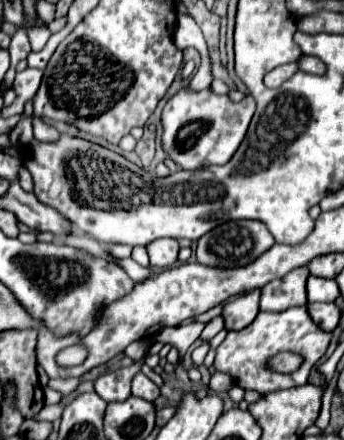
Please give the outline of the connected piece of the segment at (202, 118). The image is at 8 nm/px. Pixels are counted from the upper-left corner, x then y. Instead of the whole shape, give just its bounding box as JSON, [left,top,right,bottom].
[163,88,253,170]

